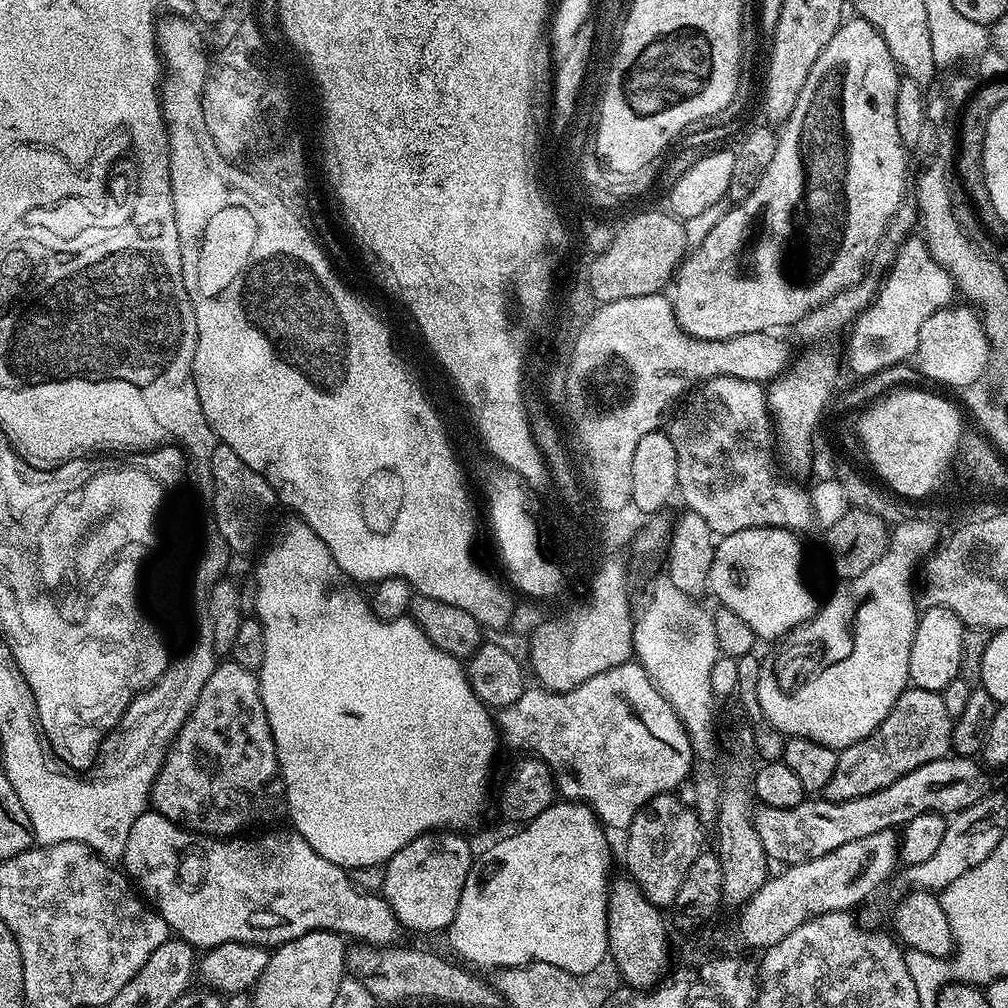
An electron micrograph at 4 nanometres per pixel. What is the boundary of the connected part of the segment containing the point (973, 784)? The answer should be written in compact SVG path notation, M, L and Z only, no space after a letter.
M949 754L934 762L926 762L926 766L918 766L918 770L910 770L910 774L898 778L898 782L890 782L890 786L874 794L866 794L862 798L854 798L846 802L806 798L798 806L789 808L760 804L755 809L752 821L758 830L758 838L762 838L762 850L766 850L769 861L776 863L777 860L780 866L801 864L810 862L814 858L822 858L822 854L830 854L830 850L838 850L838 846L846 846L846 842L854 842L854 838L866 838L869 834L878 834L878 830L899 829L914 818L918 818L918 814L927 812L955 814L966 807L974 806L974 802L989 795L987 774L989 775L979 759Z

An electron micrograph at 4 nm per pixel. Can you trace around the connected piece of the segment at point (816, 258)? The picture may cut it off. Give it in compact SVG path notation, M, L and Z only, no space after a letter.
M845 19L841 23L834 38L826 42L826 50L822 50L822 54L814 58L814 66L810 66L810 74L806 74L806 86L802 86L802 94L798 94L798 102L794 102L794 110L787 120L783 121L781 128L784 129L779 129L774 158L770 158L770 166L766 166L766 174L762 174L762 182L754 186L750 198L729 207L727 214L718 222L718 226L714 226L714 230L710 230L704 241L693 247L690 255L681 263L674 280L674 287L670 292L670 299L676 320L686 334L703 340L729 340L742 334L772 332L780 330L776 328L786 327L787 324L788 327L795 325L796 321L802 319L808 312L865 279L864 267L867 266L868 259L872 260L877 255L878 245L885 239L892 217L905 203L904 187L908 184L908 156L904 153L907 152L906 145L902 142L902 138L898 138L896 121L896 94L902 76L886 42L880 37L880 31L868 20L851 19Z

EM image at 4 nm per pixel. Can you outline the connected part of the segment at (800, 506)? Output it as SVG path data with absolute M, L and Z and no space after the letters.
M728 375L716 376L699 385L683 404L684 409L671 417L672 425L670 420L666 431L670 442L674 442L674 454L678 454L676 487L687 511L699 514L706 526L710 526L712 533L720 538L751 528L787 528L790 532L800 534L803 528L814 524L809 489L791 484L787 480L789 477L780 476L776 469L776 460L772 457L774 429L772 417L768 415L768 393L761 381Z

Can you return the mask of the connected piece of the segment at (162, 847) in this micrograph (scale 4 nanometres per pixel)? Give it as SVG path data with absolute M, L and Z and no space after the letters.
M149 810L130 826L122 868L151 901L169 929L196 950L217 948L226 942L279 946L307 932L339 932L368 946L388 946L395 941L392 939L398 931L396 915L383 895L359 891L345 869L322 858L301 836L240 839L244 838L204 836L170 822L161 812Z

